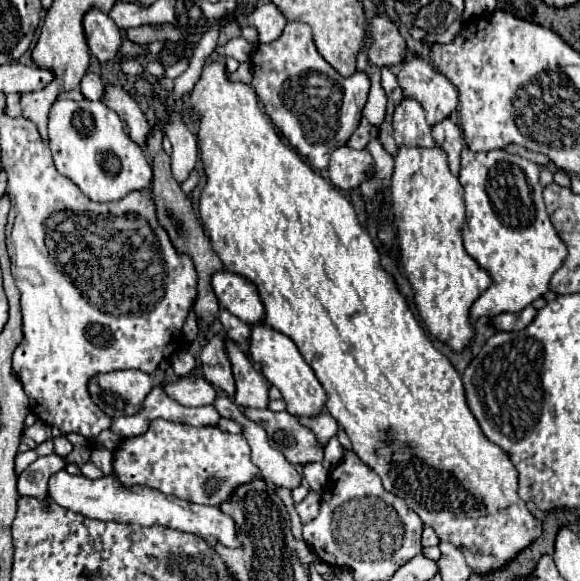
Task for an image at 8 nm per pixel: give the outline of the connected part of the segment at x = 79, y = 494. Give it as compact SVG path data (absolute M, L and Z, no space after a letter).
M60 470L52 474L48 482L48 494L54 502L60 506L74 510L78 514L84 514L88 518L96 520L112 520L112 522L122 522L122 524L138 524L138 526L166 526L178 532L188 532L198 538L210 540L212 544L222 544L226 548L238 548L242 542L238 542L238 534L234 530L234 520L228 514L222 514L220 508L212 506L200 506L192 504L168 494L162 494L160 490L146 488L146 486L132 486L124 488L116 480L116 476L110 478L100 478L100 480L90 480L86 476L72 476L66 470Z

